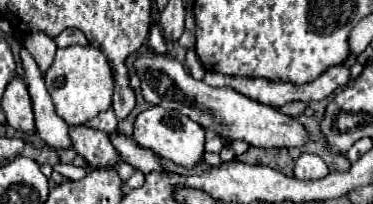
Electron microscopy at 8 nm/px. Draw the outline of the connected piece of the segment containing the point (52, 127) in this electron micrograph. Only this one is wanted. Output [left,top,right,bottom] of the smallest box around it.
[19,48,71,148]

